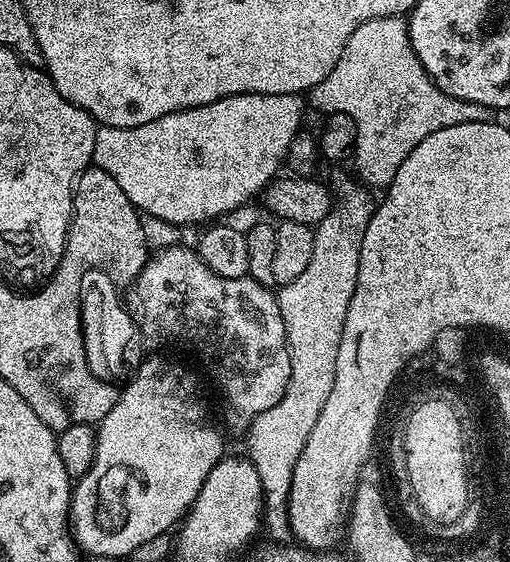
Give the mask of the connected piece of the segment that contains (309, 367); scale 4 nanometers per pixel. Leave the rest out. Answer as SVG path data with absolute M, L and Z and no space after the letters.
M339 175L331 182L331 190L335 195L333 209L313 231L315 252L311 252L307 269L276 291L291 356L287 390L275 408L267 408L267 412L255 416L247 431L247 457L255 472L259 472L261 481L263 530L275 542L288 543L291 538L291 476L335 384L335 360L339 356L343 324L359 276L359 252L375 209L375 198L356 177Z

